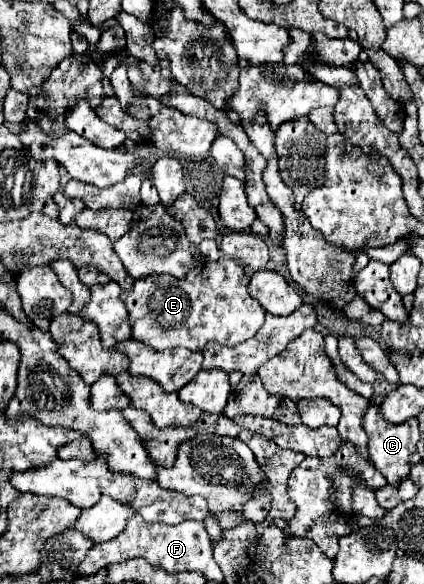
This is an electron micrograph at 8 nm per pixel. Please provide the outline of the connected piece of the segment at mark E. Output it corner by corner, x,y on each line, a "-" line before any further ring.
205,259
199,261
185,279
173,279
171,275
147,275
137,279
129,293
121,293
121,301
129,311
133,339
147,343
155,351
171,347
203,351
209,341
233,347
251,339
265,319
265,311
249,295
247,283
249,277
235,259

